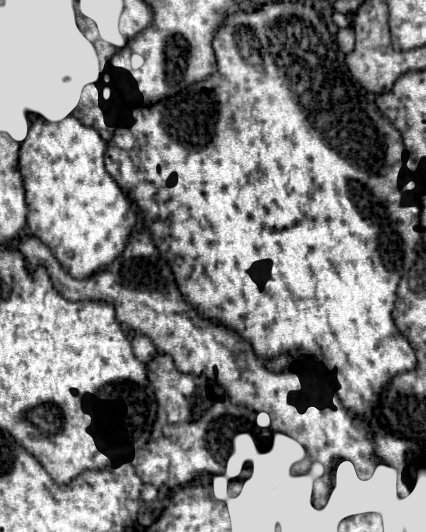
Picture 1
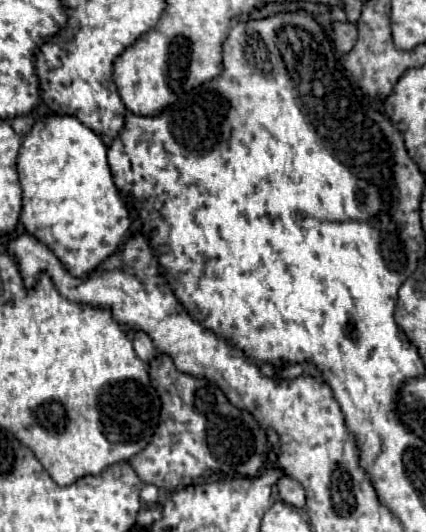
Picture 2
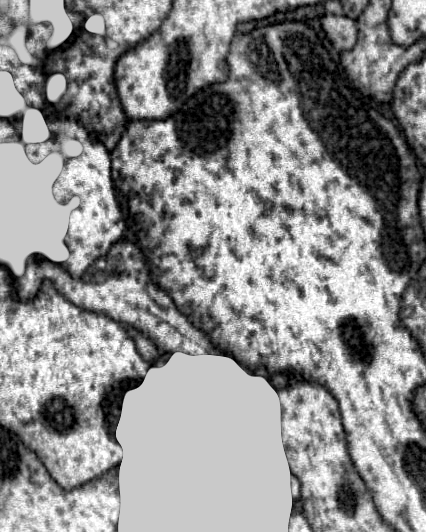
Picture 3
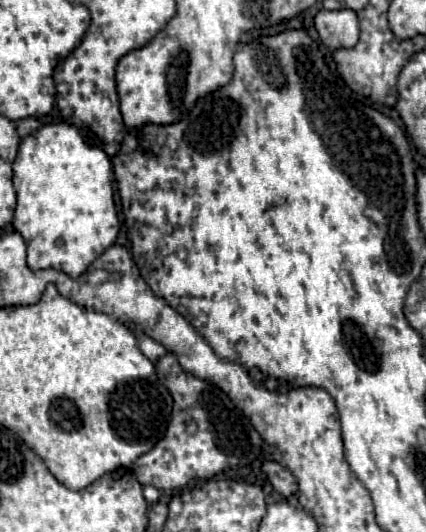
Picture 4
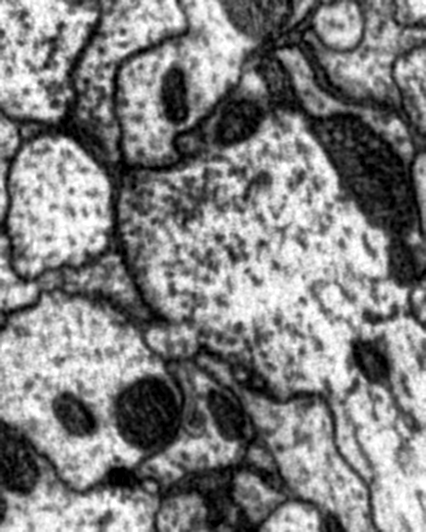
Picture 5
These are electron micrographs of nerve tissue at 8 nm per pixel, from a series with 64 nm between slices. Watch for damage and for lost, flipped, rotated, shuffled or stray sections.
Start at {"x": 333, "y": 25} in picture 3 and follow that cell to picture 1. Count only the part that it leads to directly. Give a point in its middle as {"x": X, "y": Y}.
{"x": 347, "y": 36}

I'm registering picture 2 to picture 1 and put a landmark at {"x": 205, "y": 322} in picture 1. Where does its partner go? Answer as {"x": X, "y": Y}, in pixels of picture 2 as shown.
{"x": 204, "y": 322}

